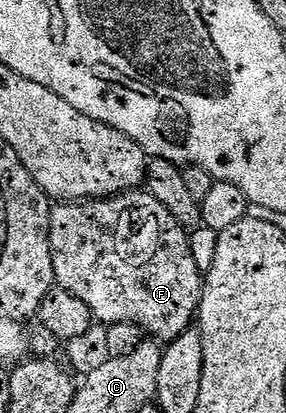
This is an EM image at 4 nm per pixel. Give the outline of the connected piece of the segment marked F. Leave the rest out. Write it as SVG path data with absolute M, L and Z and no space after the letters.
M146 191L121 193L118 197L93 197L91 201L66 201L53 204L50 215L50 251L54 259L56 285L70 291L70 295L78 295L78 299L82 299L82 303L90 307L93 318L97 322L104 321L105 326L137 324L138 327L144 329L149 338L160 343L172 342L193 328L198 317L203 289L203 274L194 261L194 255L191 254L189 234L189 230L182 228L178 219L174 219L174 215L170 215L170 211L166 211L166 207L162 207L162 203L158 203L158 199L154 199Z

